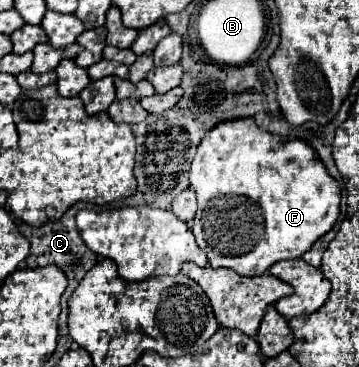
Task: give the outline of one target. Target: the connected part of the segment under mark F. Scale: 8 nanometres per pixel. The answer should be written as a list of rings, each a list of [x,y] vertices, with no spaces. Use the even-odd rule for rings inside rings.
[[[238,118],[238,120],[230,120],[230,122],[222,122],[216,128],[212,128],[200,142],[196,158],[192,160],[192,168],[190,168],[190,188],[196,192],[198,196],[198,212],[192,220],[192,232],[196,236],[198,246],[206,252],[208,262],[212,268],[230,268],[234,272],[238,272],[240,276],[262,276],[266,274],[266,270],[280,262],[280,260],[288,260],[288,258],[302,258],[302,254],[306,250],[310,250],[310,246],[322,238],[328,230],[332,230],[332,226],[338,220],[338,206],[340,206],[340,188],[338,182],[326,172],[324,164],[318,160],[316,152],[312,150],[310,144],[306,144],[304,140],[284,140],[282,136],[274,136],[270,132],[264,132],[262,128],[258,128],[258,124],[252,118]]]

